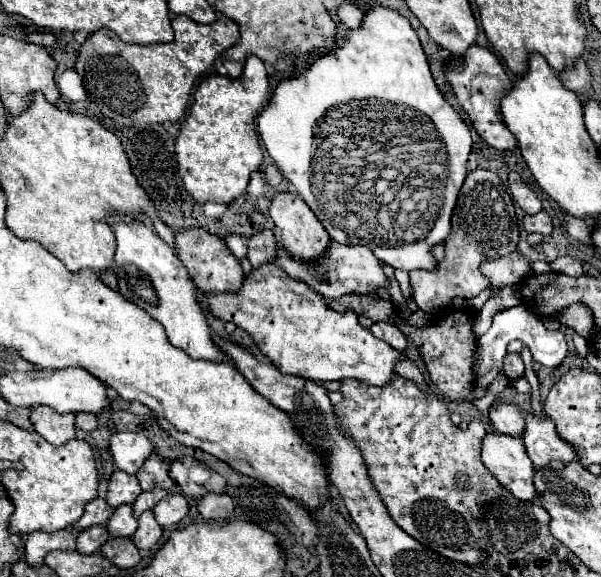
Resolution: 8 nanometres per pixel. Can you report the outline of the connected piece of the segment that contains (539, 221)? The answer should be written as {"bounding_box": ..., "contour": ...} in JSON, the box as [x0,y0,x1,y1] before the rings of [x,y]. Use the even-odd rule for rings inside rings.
{"bounding_box":[523,210,553,236],"contour":[[[541,210],[535,216],[525,216],[523,226],[525,226],[527,232],[539,232],[543,236],[549,236],[553,232],[553,222],[551,222],[551,218],[545,210]]]}

